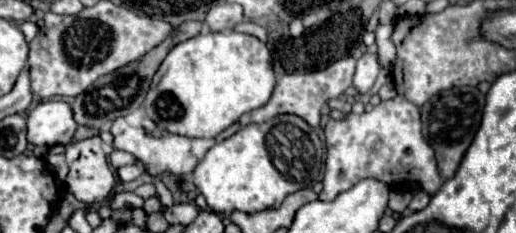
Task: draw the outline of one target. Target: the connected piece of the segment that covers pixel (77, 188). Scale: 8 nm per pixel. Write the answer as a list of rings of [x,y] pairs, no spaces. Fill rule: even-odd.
[[[95,136],[69,144],[65,156],[69,164],[69,174],[63,180],[65,190],[87,204],[105,200],[115,184],[115,176],[101,150],[101,138]]]

